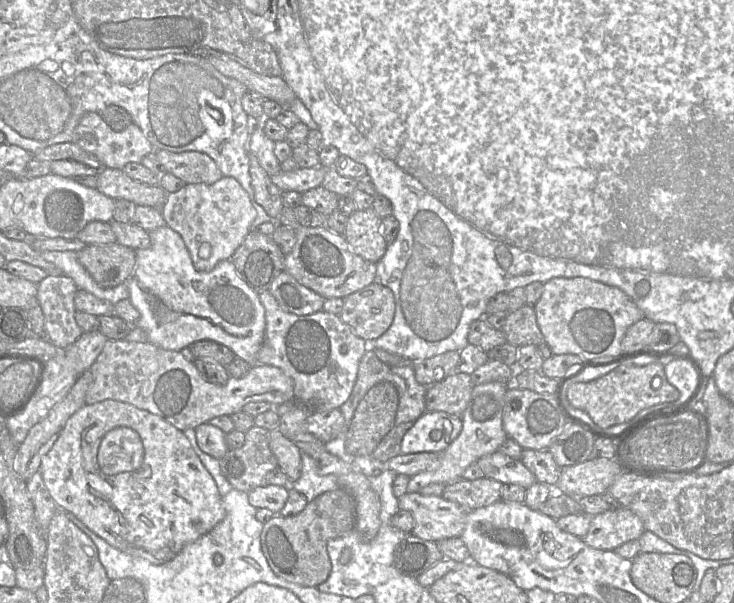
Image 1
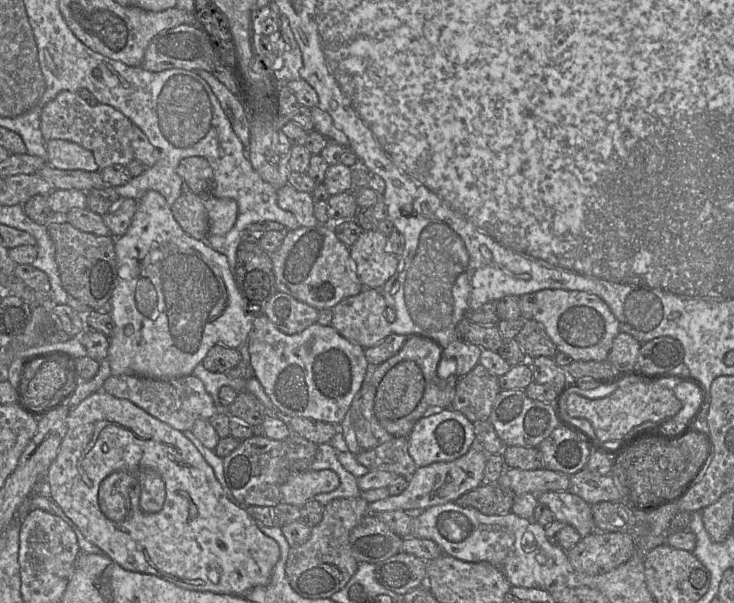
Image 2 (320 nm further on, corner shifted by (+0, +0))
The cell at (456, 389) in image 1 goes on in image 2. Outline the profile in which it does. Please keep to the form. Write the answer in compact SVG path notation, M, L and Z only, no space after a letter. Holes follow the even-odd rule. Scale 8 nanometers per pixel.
M477 364L457 380L450 408L464 414L472 423L489 420L501 390L498 378L484 366Z

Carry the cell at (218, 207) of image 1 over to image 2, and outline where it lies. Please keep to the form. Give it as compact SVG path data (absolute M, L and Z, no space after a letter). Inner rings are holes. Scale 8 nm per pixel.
M212 195L201 196L207 211L209 235L222 236L235 225L238 215L238 205L230 198L216 198Z

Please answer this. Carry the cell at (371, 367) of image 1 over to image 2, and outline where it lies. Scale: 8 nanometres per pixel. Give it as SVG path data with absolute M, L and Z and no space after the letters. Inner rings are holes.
M368 363L361 388L339 424L339 431L344 436L348 451L354 455L374 449L394 438L380 425L374 414L374 370L377 366Z

